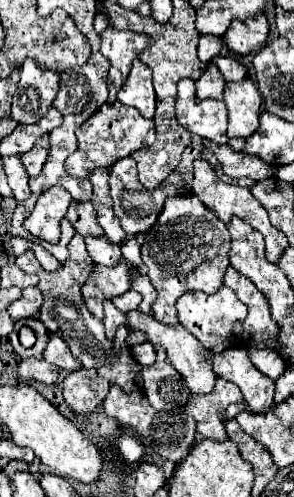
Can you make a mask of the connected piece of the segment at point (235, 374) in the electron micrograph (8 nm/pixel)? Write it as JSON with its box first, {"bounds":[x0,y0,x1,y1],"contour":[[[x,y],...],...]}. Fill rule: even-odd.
{"bounds":[214,348,274,414],"contour":[[[228,348],[214,356],[216,376],[234,382],[256,414],[266,412],[274,404],[274,380],[264,376],[250,360],[246,348]]]}

